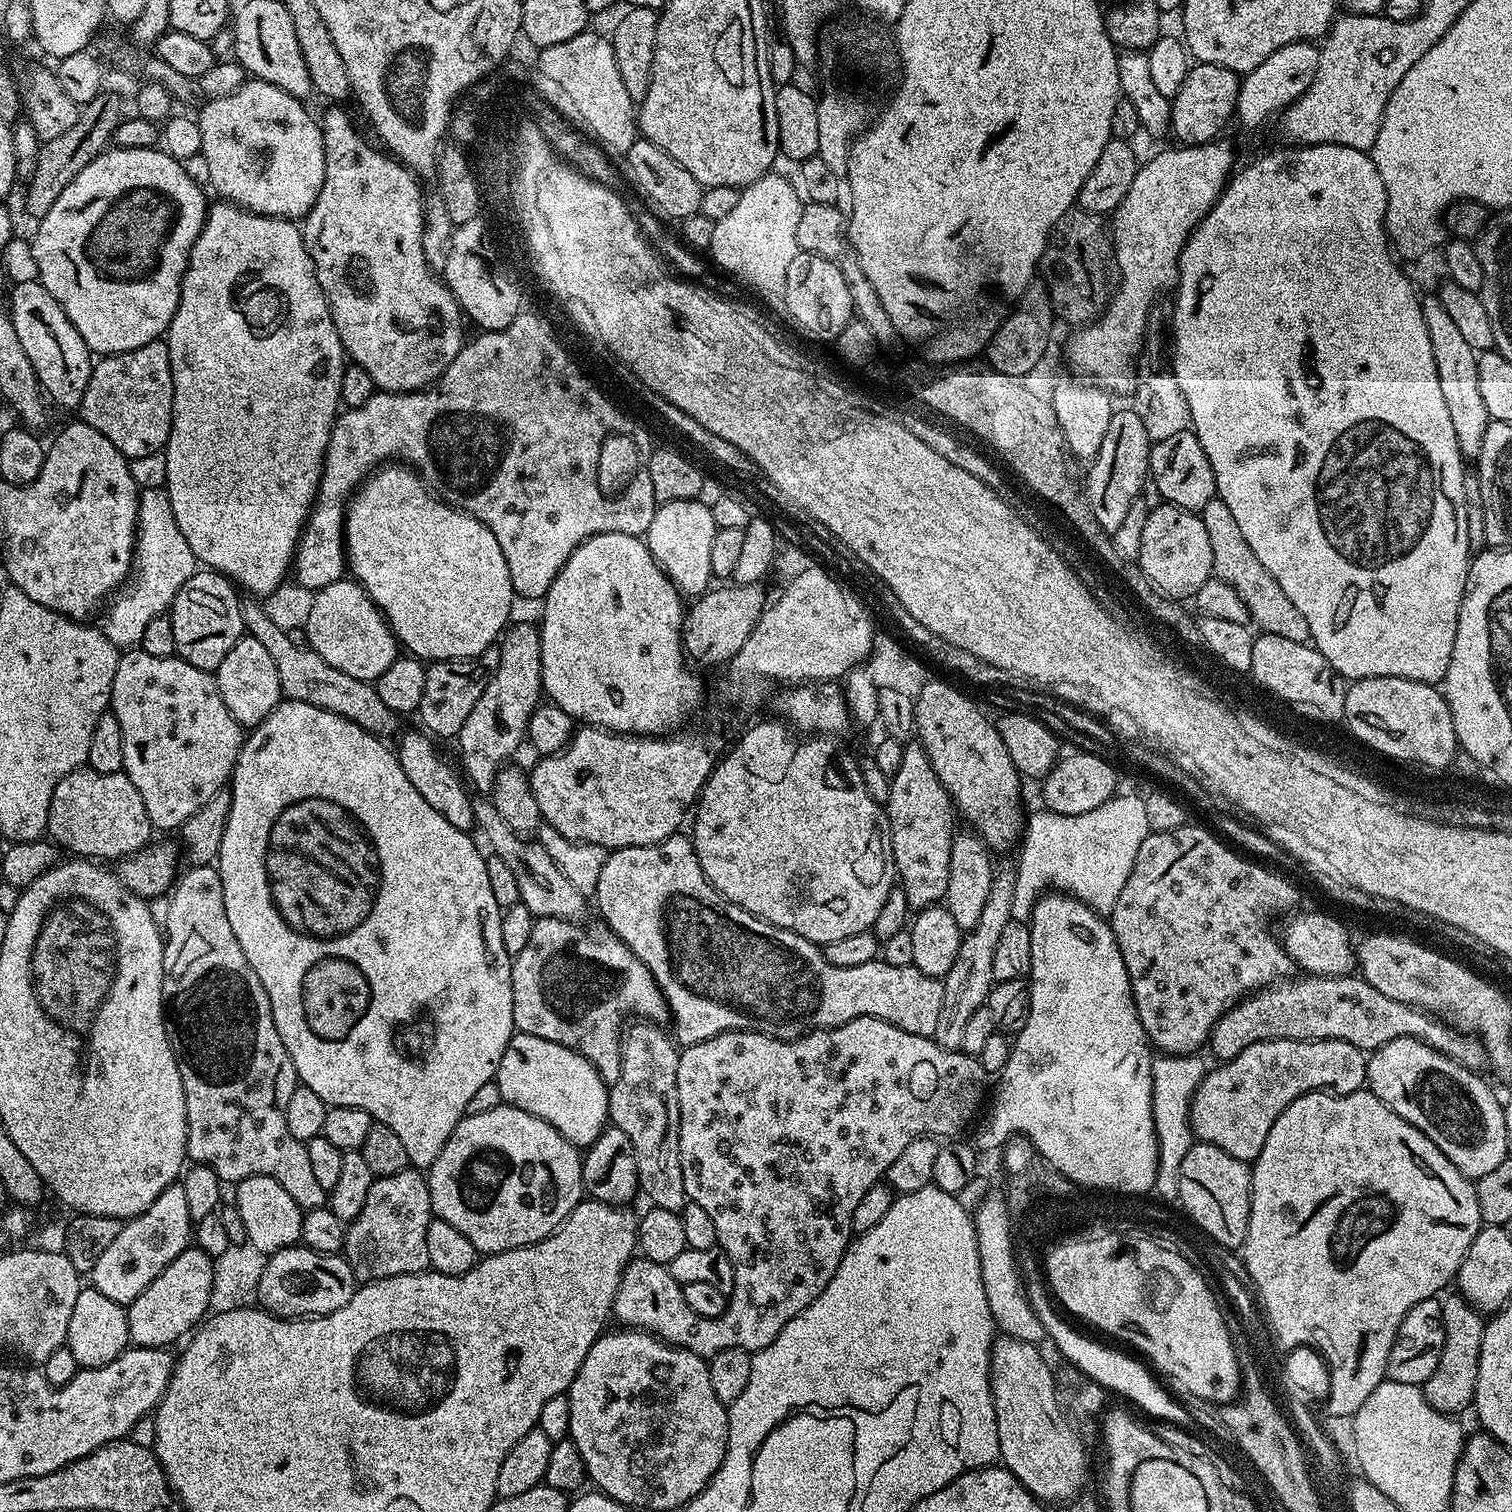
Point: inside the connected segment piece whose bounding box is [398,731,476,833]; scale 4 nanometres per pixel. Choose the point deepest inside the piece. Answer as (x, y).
(433, 778)

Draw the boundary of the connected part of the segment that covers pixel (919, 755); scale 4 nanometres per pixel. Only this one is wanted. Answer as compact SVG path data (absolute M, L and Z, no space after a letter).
M919 742L904 744L902 766L898 766L898 774L890 779L886 811L899 887L906 894L909 909L939 905L947 894L951 844L958 828L952 795L942 786L938 774L934 774L934 766Z

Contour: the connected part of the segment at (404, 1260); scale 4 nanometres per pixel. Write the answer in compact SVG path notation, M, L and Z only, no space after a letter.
M411 1166L398 1174L375 1177L362 1205L362 1214L347 1225L344 1251L350 1270L360 1284L372 1280L429 1271L426 1230L434 1218L428 1181L423 1171Z

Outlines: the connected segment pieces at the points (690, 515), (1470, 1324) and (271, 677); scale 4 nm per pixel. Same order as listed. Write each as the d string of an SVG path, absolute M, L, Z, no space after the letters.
M700 498L663 501L657 507L654 518L650 518L646 533L646 543L652 557L681 593L691 598L707 592L714 580L710 570L710 549L717 526L711 507L702 501Z
M1459 1294L1447 1296L1445 1295L1440 1300L1444 1323L1442 1358L1438 1358L1438 1370L1430 1374L1430 1378L1422 1386L1422 1391L1424 1400L1430 1406L1434 1406L1434 1410L1443 1412L1445 1416L1455 1417L1460 1414L1456 1412L1464 1412L1467 1408L1469 1411L1476 1399L1478 1362L1482 1354L1482 1338L1486 1320L1463 1296Z
M247 634L241 636L234 650L230 650L226 658L222 658L214 675L218 690L222 694L222 702L226 702L226 710L230 710L230 714L234 714L234 718L245 729L255 728L282 703L278 670L274 670L274 658L270 658L270 650L266 650L266 646L258 642L258 638Z

